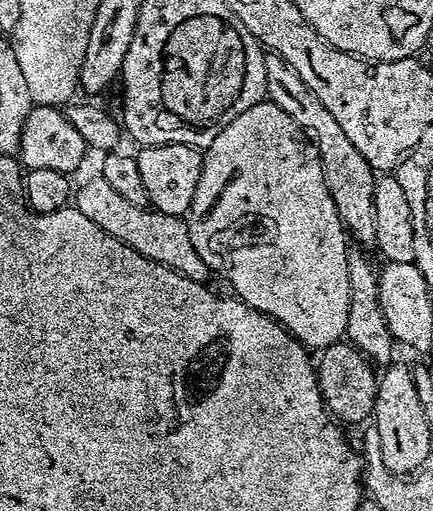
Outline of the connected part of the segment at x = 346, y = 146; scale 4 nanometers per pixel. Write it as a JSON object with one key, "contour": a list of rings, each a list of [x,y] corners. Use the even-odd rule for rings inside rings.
{"contour":[[[266,52],[265,70],[267,71],[267,83],[265,84],[265,96],[271,103],[283,107],[295,123],[299,123],[301,130],[307,135],[307,139],[315,147],[319,155],[319,163],[323,167],[323,183],[327,183],[327,191],[339,211],[339,219],[345,227],[345,232],[353,237],[358,246],[375,246],[375,183],[377,177],[374,169],[369,166],[367,159],[355,151],[351,139],[347,139],[343,127],[335,123],[331,111],[319,103],[318,97],[312,93],[311,87],[299,79],[295,67],[291,67],[277,53]]]}

